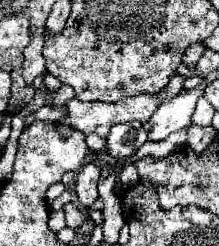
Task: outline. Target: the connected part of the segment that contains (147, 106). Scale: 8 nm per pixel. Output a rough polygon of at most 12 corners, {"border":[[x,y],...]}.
{"border":[[176,74],[158,94],[108,102],[72,98],[58,126],[106,138],[114,124],[148,122],[160,102],[184,92]]}

